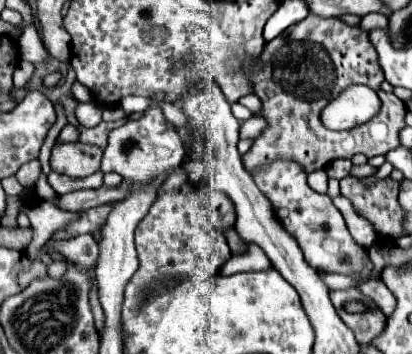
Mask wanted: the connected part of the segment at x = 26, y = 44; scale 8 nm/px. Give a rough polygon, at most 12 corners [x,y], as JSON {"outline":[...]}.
{"outline":[[31,21],[19,37],[21,59],[47,61],[37,25]]}

